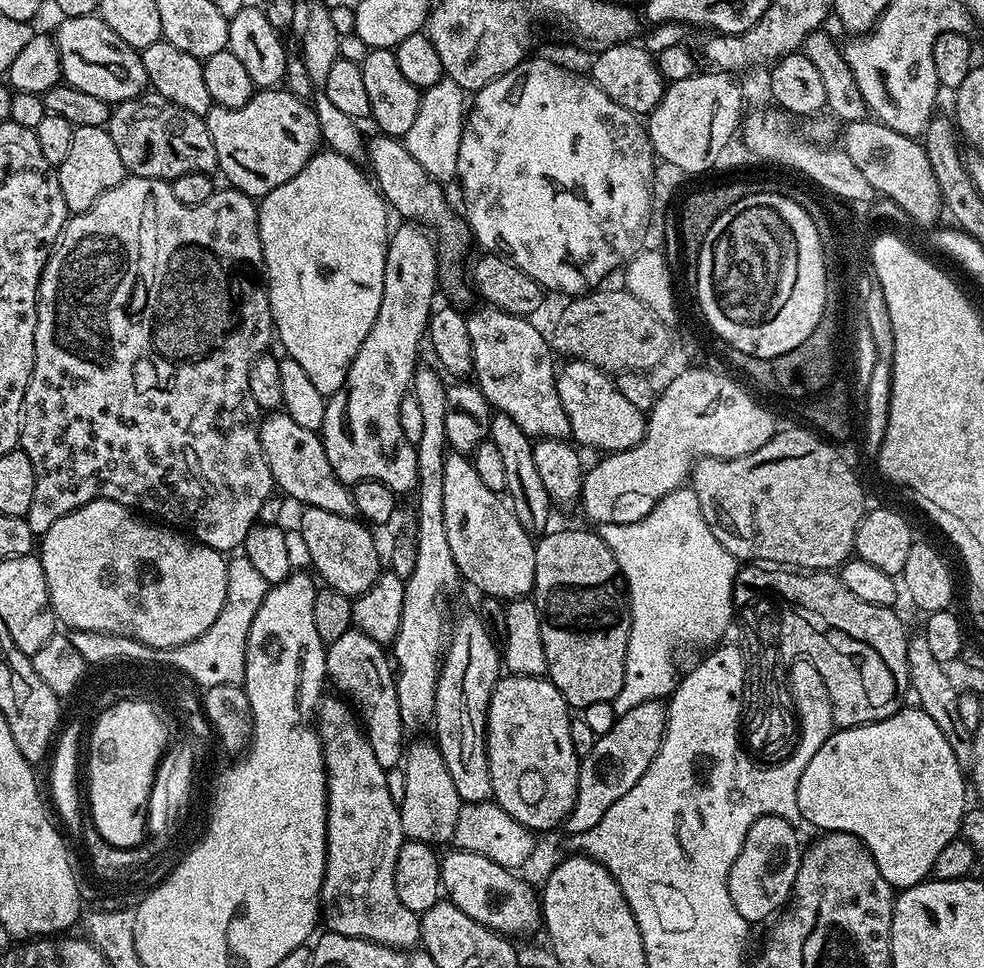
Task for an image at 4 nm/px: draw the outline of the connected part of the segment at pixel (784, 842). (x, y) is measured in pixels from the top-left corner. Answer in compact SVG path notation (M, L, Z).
M759 816L750 830L746 830L746 842L742 842L742 850L738 850L734 866L730 866L728 889L734 910L738 910L750 926L756 926L763 920L771 921L791 901L802 855L802 843L796 837L796 827L793 821L781 816Z

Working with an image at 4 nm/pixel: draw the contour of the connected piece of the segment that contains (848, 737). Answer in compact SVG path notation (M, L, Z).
M903 707L890 718L856 728L833 731L818 754L806 762L798 782L798 810L803 823L813 824L825 832L849 832L868 847L882 878L893 890L913 888L932 876L932 867L938 854L949 842L960 836L960 823L966 811L964 804L966 772L954 758L946 734L938 730L938 722L920 707Z

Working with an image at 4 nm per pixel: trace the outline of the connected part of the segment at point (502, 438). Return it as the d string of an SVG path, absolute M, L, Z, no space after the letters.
M496 412L488 427L488 439L494 442L494 446L498 446L502 457L502 467L506 473L504 492L513 514L527 532L543 533L549 527L548 511L554 508L554 502L546 494L546 486L542 486L542 478L534 463L533 437L527 436L522 430L522 426L518 426L518 422L514 422L514 418Z

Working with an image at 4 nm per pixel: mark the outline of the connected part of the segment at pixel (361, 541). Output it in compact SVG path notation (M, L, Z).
M305 507L300 516L300 540L308 551L308 560L316 567L315 575L327 587L346 594L349 598L360 596L380 576L380 552L376 549L373 529L359 519L330 514L330 510Z

